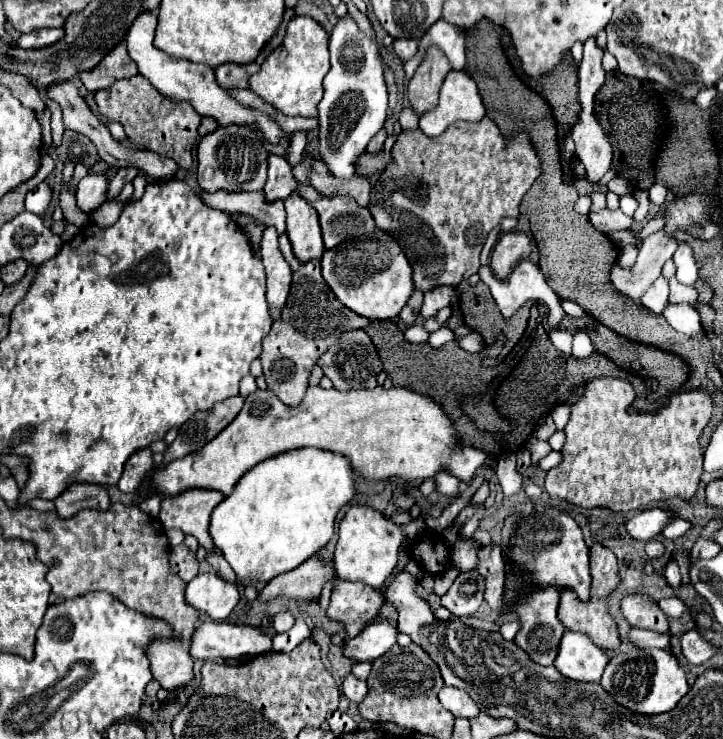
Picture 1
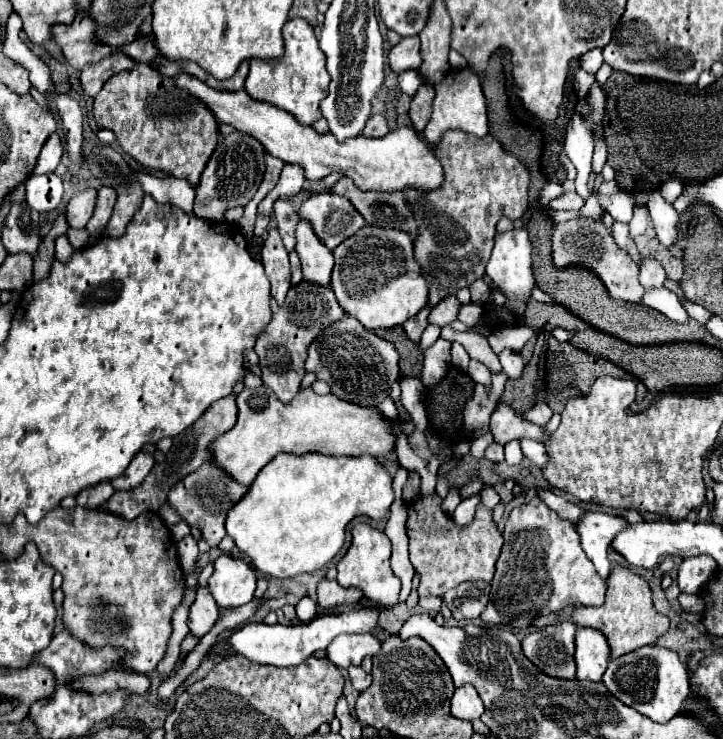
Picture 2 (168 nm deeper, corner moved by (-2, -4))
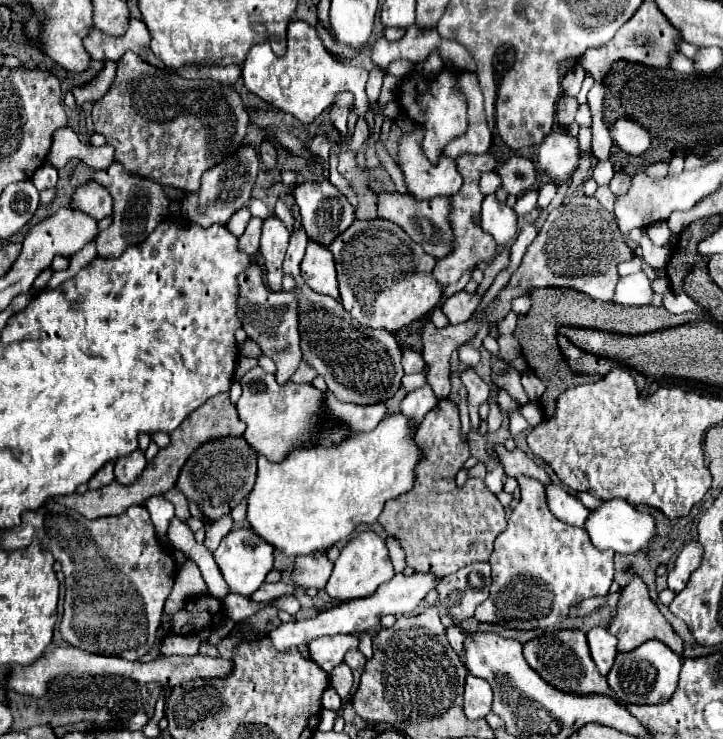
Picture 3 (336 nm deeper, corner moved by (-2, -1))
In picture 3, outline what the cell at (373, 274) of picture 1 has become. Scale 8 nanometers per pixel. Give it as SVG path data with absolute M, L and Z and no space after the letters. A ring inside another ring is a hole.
M354 220L328 250L334 254L340 302L344 310L368 328L386 328L396 332L414 320L432 312L440 300L442 288L432 278L434 256L426 254L422 246L388 220Z

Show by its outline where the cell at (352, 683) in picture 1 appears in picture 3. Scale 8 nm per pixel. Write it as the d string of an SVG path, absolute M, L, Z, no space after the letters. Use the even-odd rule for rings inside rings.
M358 650L348 652L348 654L346 654L346 658L344 658L344 662L346 662L352 670L362 670L362 668L366 666L366 658L364 658L364 654L362 654L362 652L358 652Z

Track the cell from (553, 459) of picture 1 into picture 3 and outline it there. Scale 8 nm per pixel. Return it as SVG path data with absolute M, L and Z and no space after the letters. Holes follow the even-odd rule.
M512 412L510 414L510 436L516 438L518 434L522 434L526 430L528 430L528 422L520 416L520 412Z

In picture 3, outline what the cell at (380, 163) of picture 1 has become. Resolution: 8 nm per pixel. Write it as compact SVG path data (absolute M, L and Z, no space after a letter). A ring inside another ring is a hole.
M416 126L412 132L402 134L400 140L398 140L398 146L396 146L396 150L398 150L398 168L404 176L404 184L408 188L408 194L412 198L420 198L420 200L434 198L434 196L452 196L452 194L456 194L462 186L462 176L458 174L454 160L446 158L446 156L440 156L436 164L426 160L426 154L422 150L422 138L424 138L424 130L422 130L422 126Z

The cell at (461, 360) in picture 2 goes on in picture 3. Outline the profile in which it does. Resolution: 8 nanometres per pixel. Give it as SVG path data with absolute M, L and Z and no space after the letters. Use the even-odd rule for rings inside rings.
M462 346L460 348L460 362L466 364L468 368L474 368L480 360L480 352L474 350L474 348L468 348L468 346Z

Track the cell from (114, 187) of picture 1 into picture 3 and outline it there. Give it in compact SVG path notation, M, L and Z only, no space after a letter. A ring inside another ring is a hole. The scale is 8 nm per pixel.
M90 182L74 192L72 206L78 206L82 212L92 216L94 220L102 220L112 216L112 196L110 192L96 182Z

